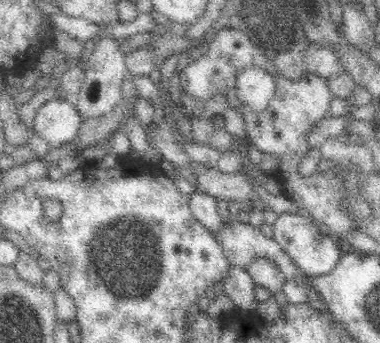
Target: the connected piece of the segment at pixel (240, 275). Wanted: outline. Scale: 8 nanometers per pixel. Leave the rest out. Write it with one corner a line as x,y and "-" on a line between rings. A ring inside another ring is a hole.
230,266
223,278
221,291
234,301
234,306
243,310
257,310
258,304
254,296
253,282
244,268

